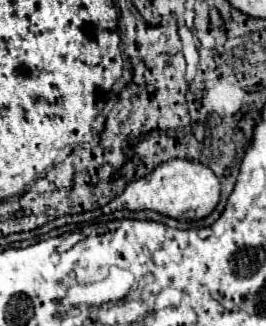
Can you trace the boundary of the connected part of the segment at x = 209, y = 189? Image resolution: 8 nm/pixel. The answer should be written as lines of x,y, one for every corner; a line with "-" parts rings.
172,159
160,167
156,167
150,175
132,181
120,197
116,197
110,205
114,209
128,209
128,211
156,211
160,215
180,219
184,211
196,211
196,217
206,217
214,211
220,199
220,181
218,177
202,163
194,163
188,159

